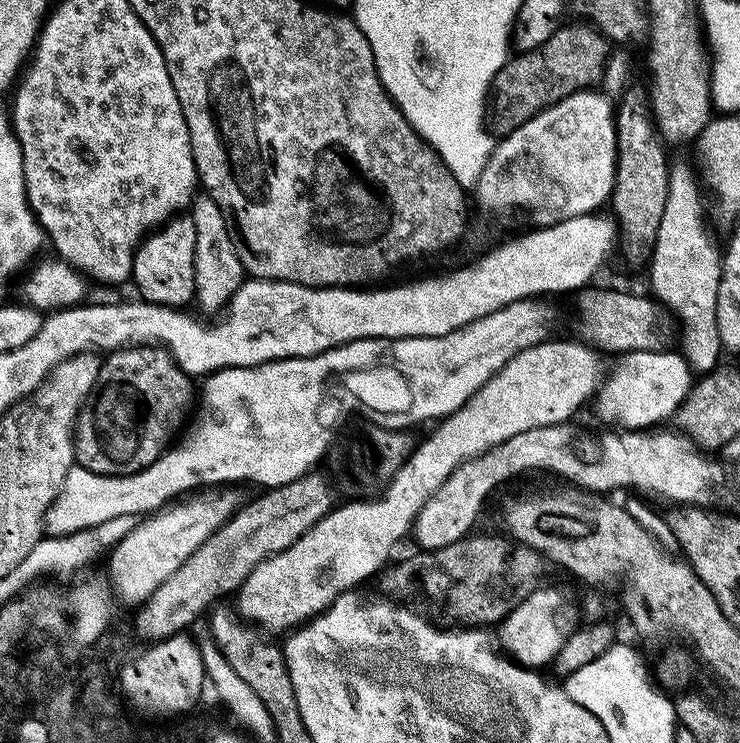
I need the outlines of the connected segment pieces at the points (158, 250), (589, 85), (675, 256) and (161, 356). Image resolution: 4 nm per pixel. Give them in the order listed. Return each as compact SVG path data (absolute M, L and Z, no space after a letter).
M181 214L178 216L173 216L171 220L168 221L167 224L155 229L141 243L140 247L136 249L136 257L134 258L134 266L132 267L132 274L130 277L131 283L136 283L136 288L138 291L141 292L143 299L147 301L149 304L162 304L164 305L165 308L174 308L177 310L183 309L185 306L188 306L186 304L192 304L194 297L196 295L196 274L194 272L194 248L195 248L195 243L198 242L198 237L197 235L194 234L194 222L192 221L191 215L188 214Z
M587 22L565 23L546 42L542 42L540 48L535 48L529 52L522 52L513 55L507 64L498 70L498 74L492 79L492 86L488 90L486 97L486 107L484 119L486 128L493 137L503 138L510 135L518 126L522 126L532 116L537 116L542 110L554 106L562 98L566 98L575 92L592 90L604 79L604 68L608 64L610 55L610 41L607 36Z
M673 163L668 169L668 197L650 255L651 295L678 321L678 348L688 361L688 367L693 373L707 374L721 363L716 303L722 252L716 249L704 225L704 200L700 197L702 184L697 169L689 164Z
M129 346L105 355L96 386L88 402L81 408L74 429L75 463L99 476L123 478L137 475L168 451L174 437L189 419L194 404L192 384L193 377L181 370L172 353L163 346Z

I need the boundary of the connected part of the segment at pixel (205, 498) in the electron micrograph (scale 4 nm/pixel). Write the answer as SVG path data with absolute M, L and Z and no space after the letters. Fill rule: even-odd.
M220 490L217 496L212 494L200 494L197 500L192 500L189 504L180 505L180 502L173 503L171 507L163 513L165 528L160 524L140 524L137 523L133 531L124 537L114 548L112 557L108 560L108 580L112 583L112 588L116 591L116 596L120 600L136 600L143 602L154 594L157 581L143 580L140 576L132 576L132 572L152 572L157 568L160 574L167 573L176 568L206 538L217 532L222 525L229 520L238 507L236 496L232 490ZM164 532L172 536L173 544L168 544L164 537Z

